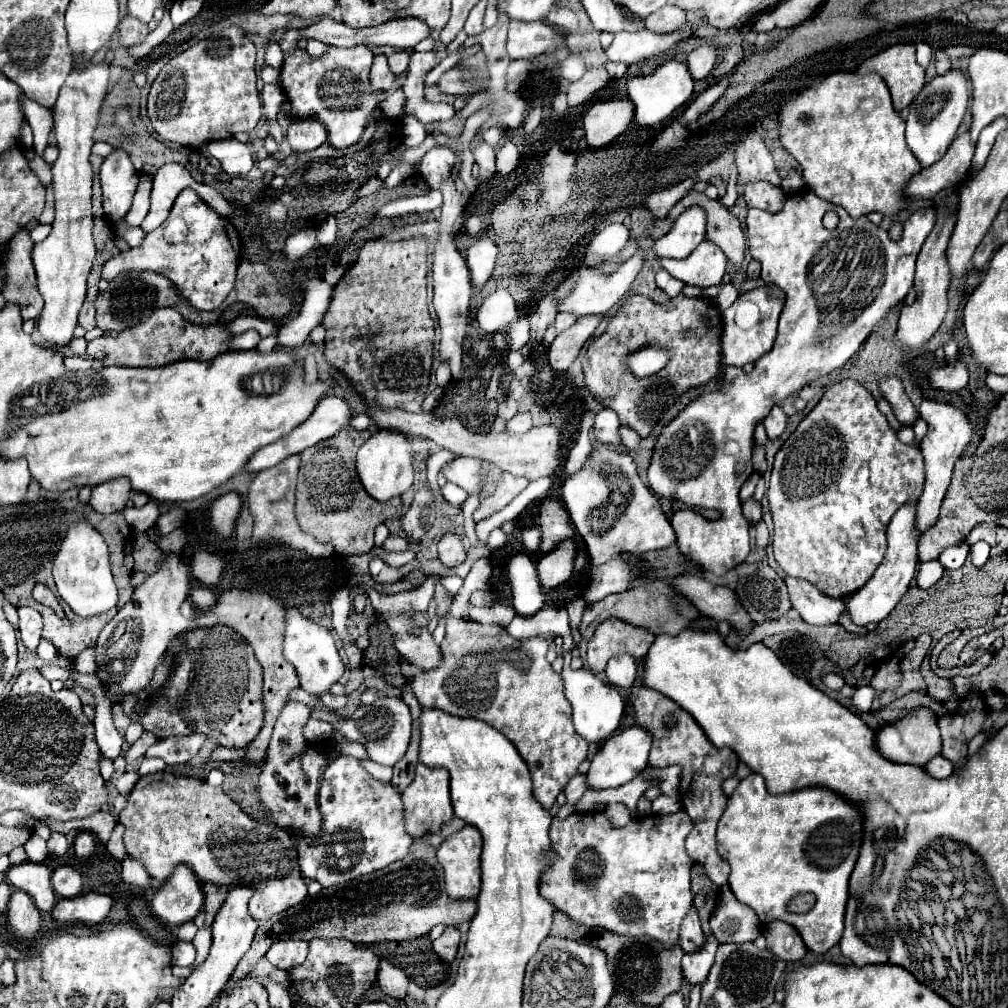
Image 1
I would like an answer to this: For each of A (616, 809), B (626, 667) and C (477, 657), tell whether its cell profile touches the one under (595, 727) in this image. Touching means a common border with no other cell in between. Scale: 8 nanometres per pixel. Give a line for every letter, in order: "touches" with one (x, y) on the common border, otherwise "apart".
A: apart
B: touches (615, 686)
C: touches (571, 711)

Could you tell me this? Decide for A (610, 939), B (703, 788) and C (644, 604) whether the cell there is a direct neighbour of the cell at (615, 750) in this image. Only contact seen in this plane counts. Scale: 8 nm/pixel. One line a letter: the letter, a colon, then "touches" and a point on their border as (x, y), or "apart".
A: apart
B: touches (652, 740)
C: apart

